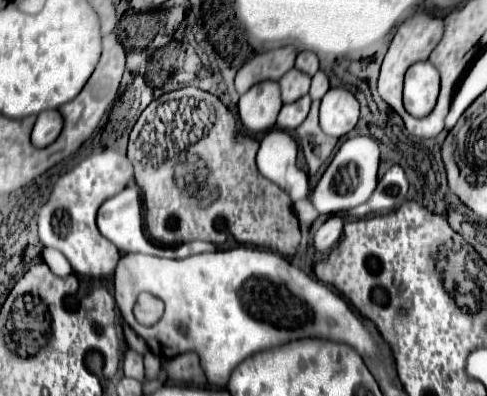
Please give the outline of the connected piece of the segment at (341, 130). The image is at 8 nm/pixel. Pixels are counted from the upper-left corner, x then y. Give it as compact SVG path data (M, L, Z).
M330 89L320 105L320 127L330 137L344 137L356 127L358 111L360 105L348 89Z

